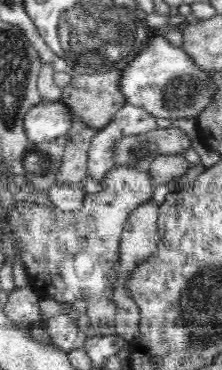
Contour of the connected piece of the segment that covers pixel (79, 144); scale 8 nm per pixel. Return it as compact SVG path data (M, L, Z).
M74 119L74 123L66 135L66 145L56 182L66 186L81 186L88 177L88 153L92 145L92 137L98 128L86 126L84 122Z

